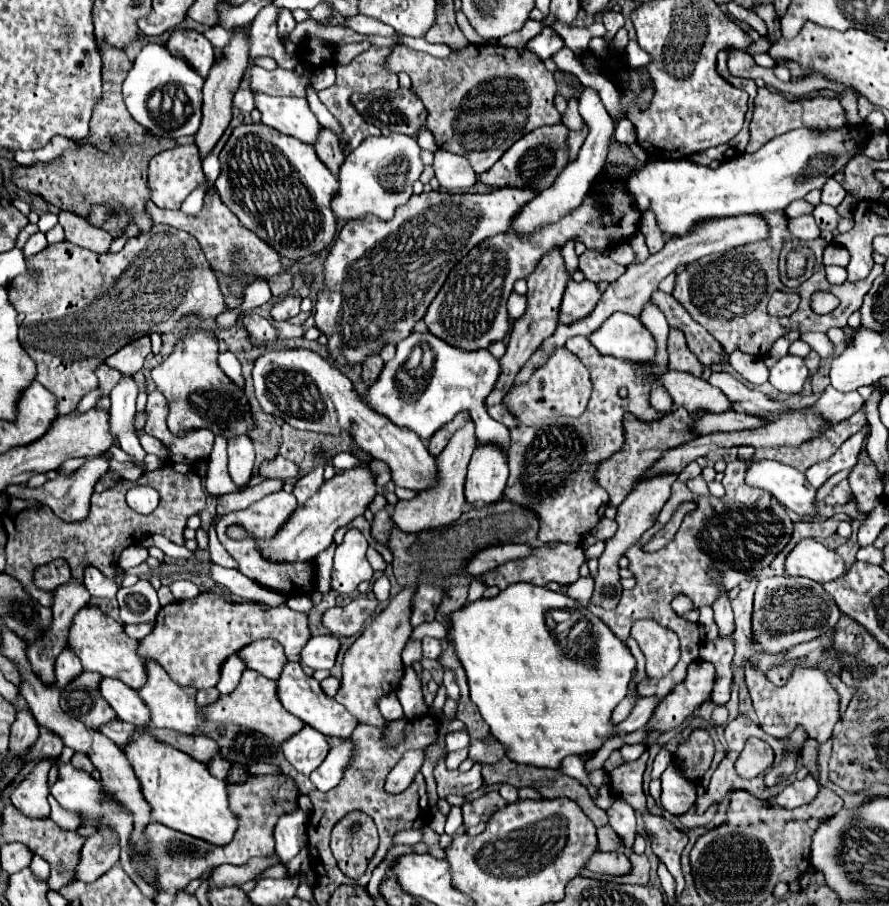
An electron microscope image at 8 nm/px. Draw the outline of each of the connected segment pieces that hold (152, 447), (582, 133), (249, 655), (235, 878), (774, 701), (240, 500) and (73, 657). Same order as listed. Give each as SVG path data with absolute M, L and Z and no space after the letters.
M141 434L139 440L145 452L155 454L155 456L159 456L159 458L169 458L169 450L167 450L167 448L157 440L157 438L153 438L153 436L147 434Z
M583 126L579 132L573 132L569 130L567 134L567 152L569 152L569 162L573 162L579 154L579 148L581 144L585 142L585 136L587 136L587 126Z
M255 640L237 654L247 662L247 668L257 670L269 680L279 680L283 662L287 662L283 646L279 646L275 640Z
M275 854L267 856L267 858L251 858L243 866L223 864L219 868L215 868L213 874L209 876L209 886L237 886L237 884L249 882L275 864L279 864L279 858L275 858Z
M745 664L745 684L753 702L753 708L759 718L759 726L773 738L785 740L797 726L801 726L807 738L817 740L819 744L827 742L833 734L835 724L839 722L839 694L827 682L827 676L815 668L803 670L801 666L791 674L789 682L779 688L771 684L757 668Z
M265 480L265 482L257 484L257 486L245 488L243 492L225 494L225 496L217 498L217 510L223 512L223 514L235 512L235 510L245 510L247 506L251 506L257 500L261 500L263 496L273 494L273 492L279 492L281 490L281 484L283 484L281 480Z
M63 650L61 656L57 658L57 664L55 664L55 676L57 676L57 686L65 686L67 682L71 682L77 674L81 674L83 668L81 668L81 662L77 658L77 654L71 654L71 650Z

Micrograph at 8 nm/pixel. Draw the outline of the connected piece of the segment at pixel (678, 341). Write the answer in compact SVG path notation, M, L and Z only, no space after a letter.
M681 330L669 332L669 366L679 372L691 372L697 378L703 374L703 364L687 348L687 342L685 342L685 336L681 334Z

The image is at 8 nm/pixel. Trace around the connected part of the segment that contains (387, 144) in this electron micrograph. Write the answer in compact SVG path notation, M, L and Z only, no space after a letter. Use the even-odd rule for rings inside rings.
M389 134L389 136L367 136L359 148L355 148L343 162L341 172L339 172L339 194L333 200L333 212L339 220L345 218L361 218L365 214L375 214L383 220L389 220L395 212L397 206L405 204L413 190L413 182L419 180L423 172L423 162L421 162L421 148L417 144L415 138L405 136L405 134ZM411 154L411 168L409 168L409 182L405 182L405 186L401 190L393 188L385 188L383 180L385 180L385 172L387 168L397 162L401 156ZM393 190L393 192L391 192Z

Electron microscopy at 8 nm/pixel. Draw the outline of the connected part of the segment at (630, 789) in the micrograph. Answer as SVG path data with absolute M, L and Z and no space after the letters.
M645 752L639 760L625 762L619 768L615 768L613 772L609 772L611 792L641 812L645 812L645 794L643 794L641 782L643 782L647 758L649 758L649 752Z

